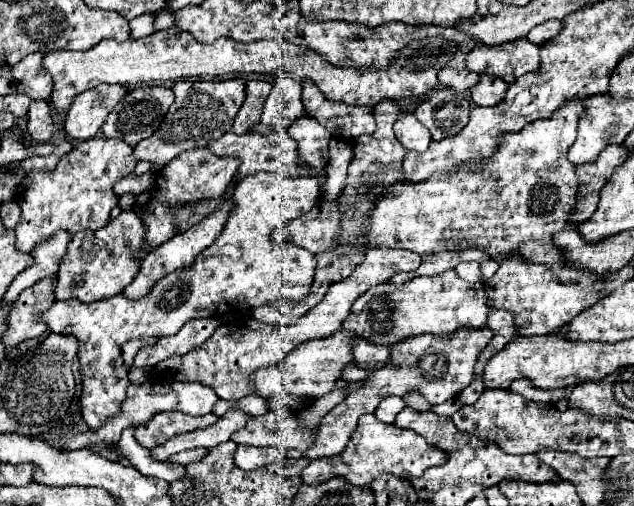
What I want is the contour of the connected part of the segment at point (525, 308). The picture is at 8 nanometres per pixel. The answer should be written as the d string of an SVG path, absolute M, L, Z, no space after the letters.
M512 251L508 259L500 261L500 269L484 285L488 293L488 305L494 309L504 309L514 315L514 325L522 337L550 335L552 331L564 327L580 311L602 299L604 289L572 289L566 287L550 269L550 265L530 263Z

